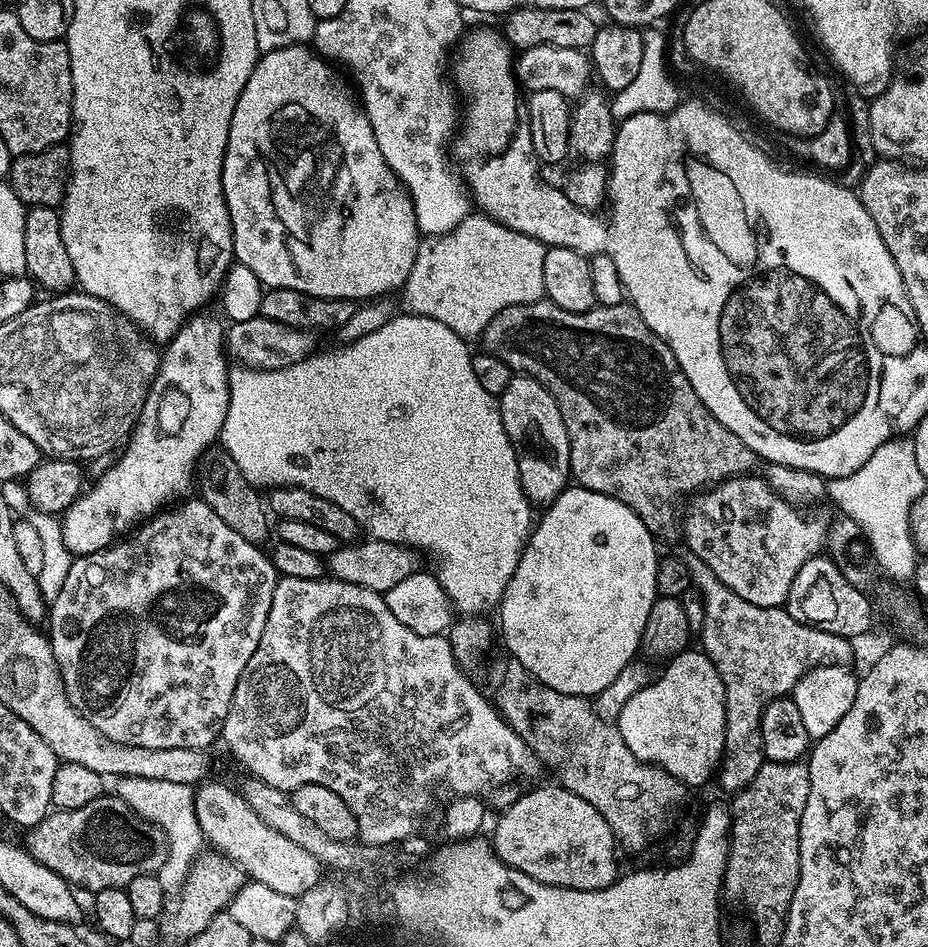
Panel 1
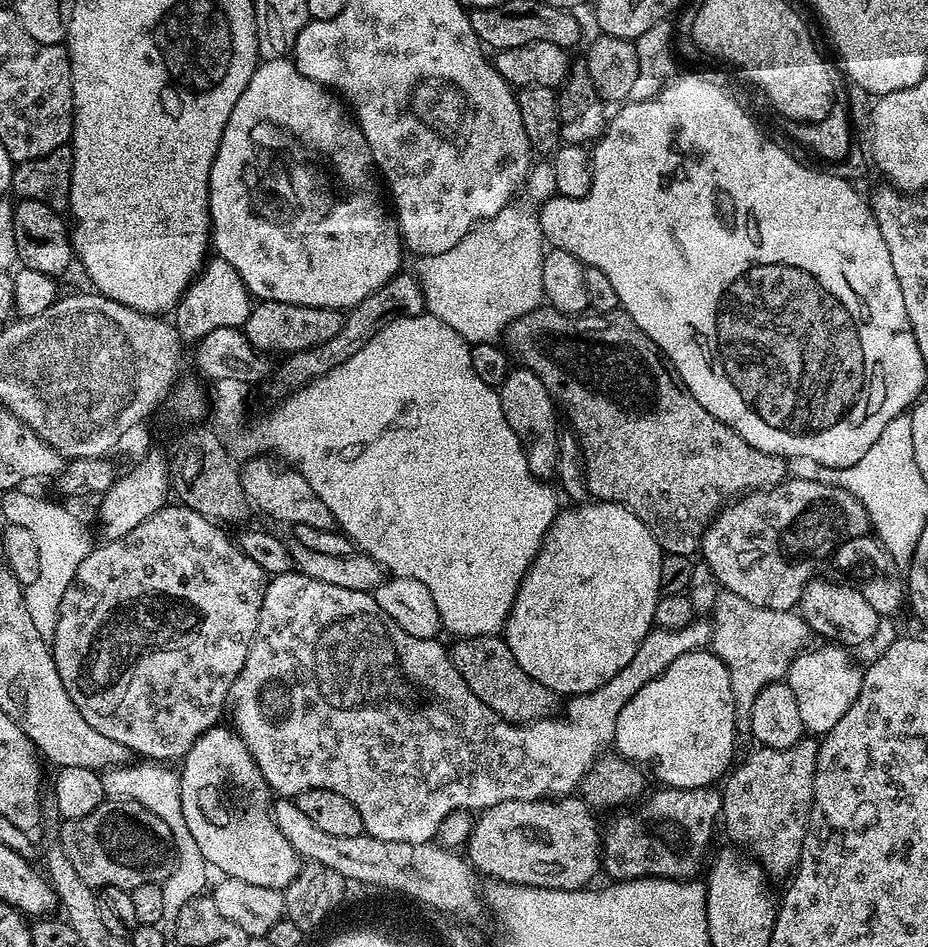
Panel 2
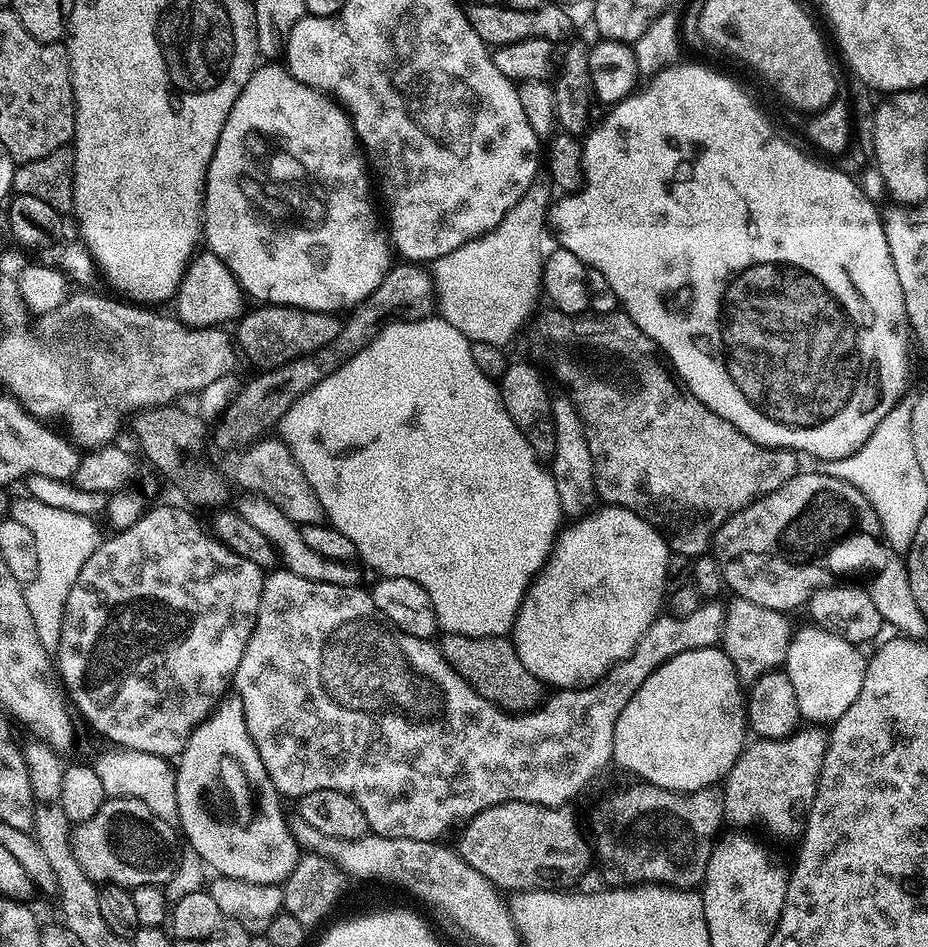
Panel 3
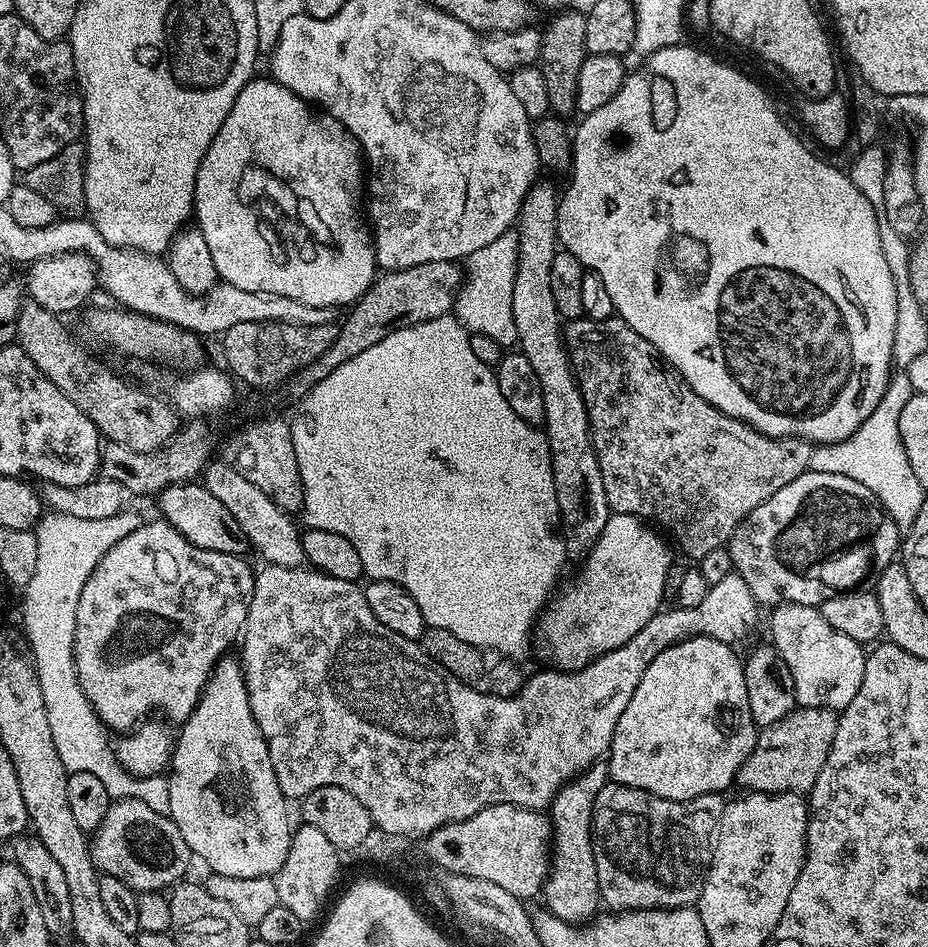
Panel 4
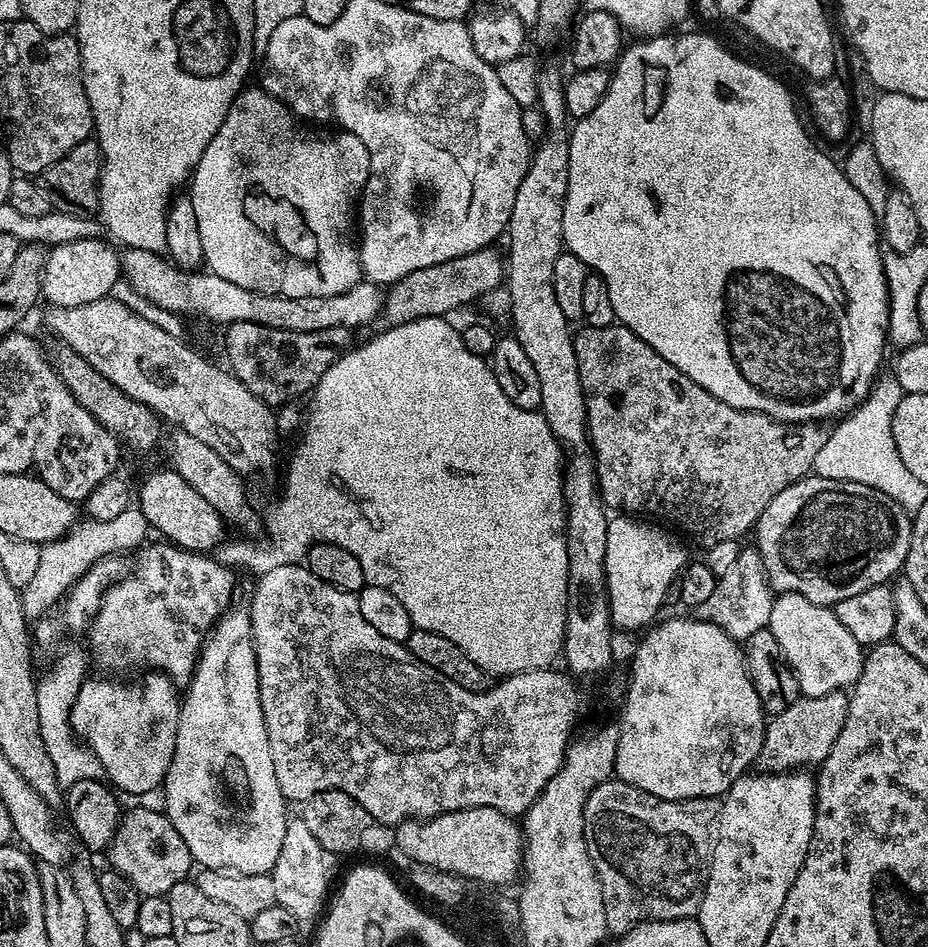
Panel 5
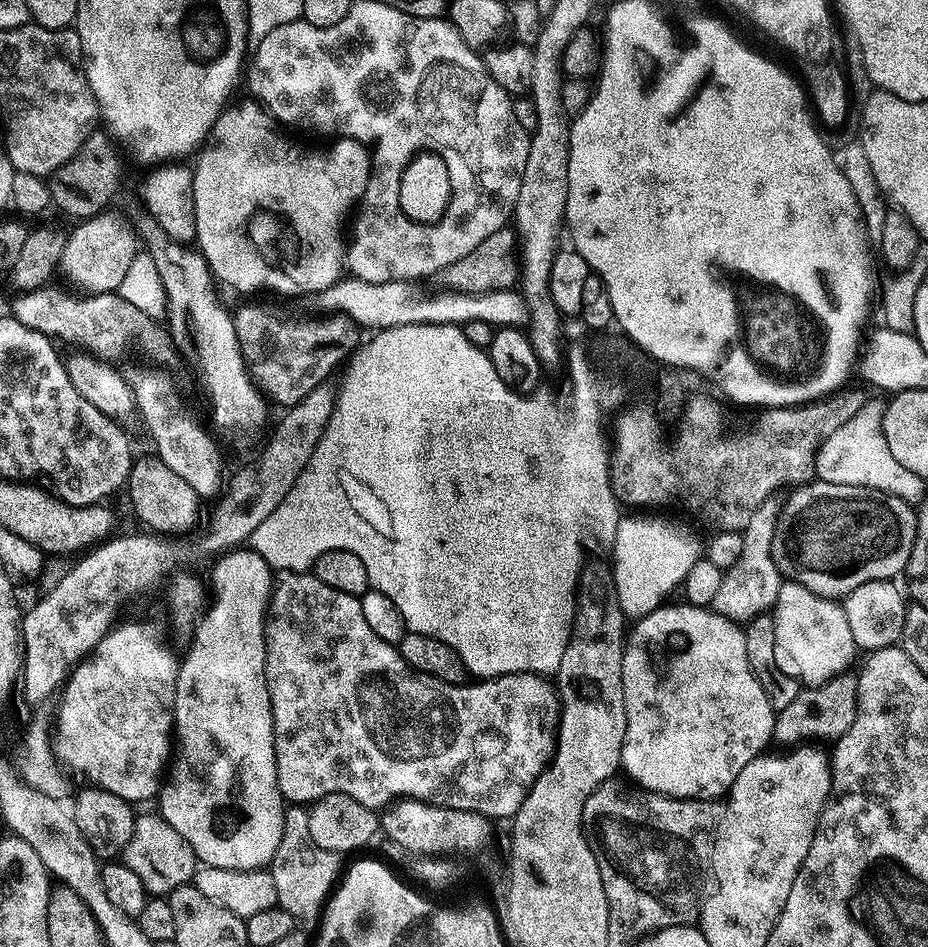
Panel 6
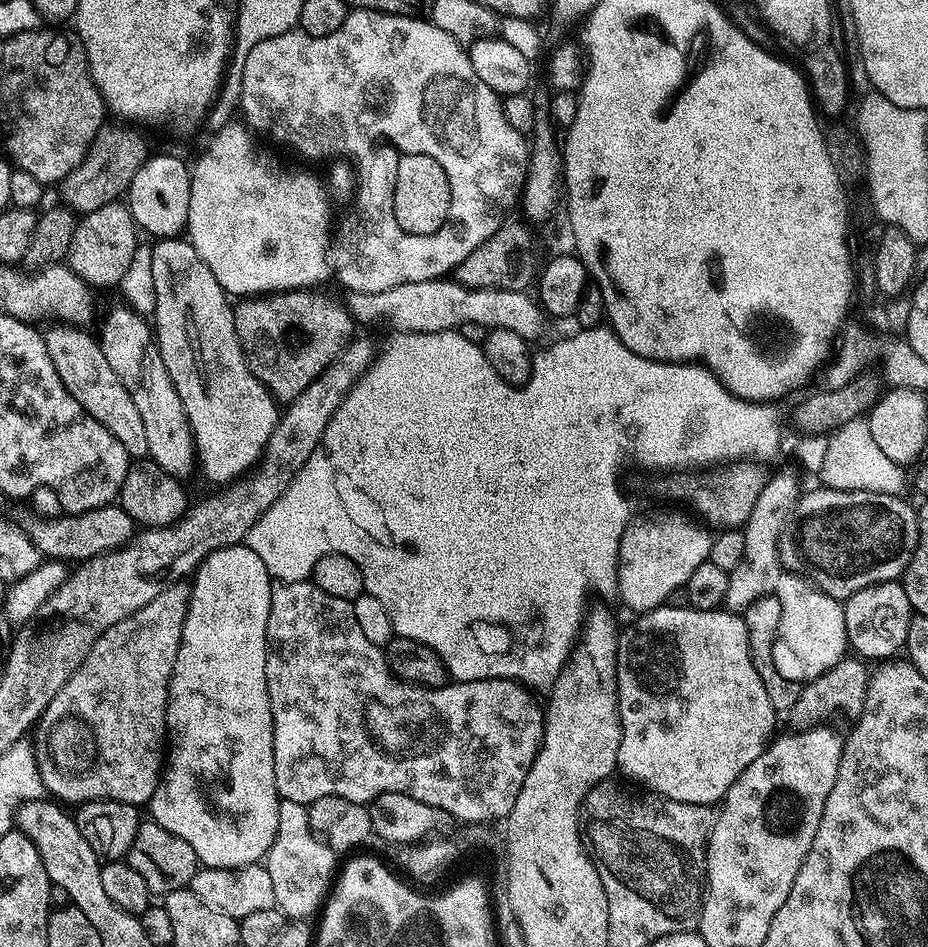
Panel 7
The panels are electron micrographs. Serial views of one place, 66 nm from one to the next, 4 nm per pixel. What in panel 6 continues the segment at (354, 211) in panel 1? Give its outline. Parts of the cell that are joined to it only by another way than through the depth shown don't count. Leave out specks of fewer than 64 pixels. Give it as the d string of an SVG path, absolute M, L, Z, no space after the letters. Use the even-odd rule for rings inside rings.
M247 98L241 104L229 103L224 113L214 122L212 132L206 143L199 149L195 157L194 171L192 174L192 189L194 190L194 214L196 215L196 239L200 244L199 255L208 263L213 277L224 284L229 284L236 292L281 292L284 296L311 297L313 294L326 290L334 281L341 279L346 268L346 240L340 237L344 228L344 219L359 205L364 197L368 179L372 173L372 157L365 145L357 140L336 138L331 141L329 148L307 148L304 144L295 144L288 136L283 136L281 125L275 116L255 99Z

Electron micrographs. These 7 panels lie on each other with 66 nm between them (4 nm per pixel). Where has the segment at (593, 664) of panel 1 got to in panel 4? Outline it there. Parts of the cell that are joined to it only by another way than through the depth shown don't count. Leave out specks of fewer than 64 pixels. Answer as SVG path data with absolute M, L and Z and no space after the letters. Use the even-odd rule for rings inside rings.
M621 512L609 515L606 530L579 565L580 573L553 591L534 625L538 648L540 644L553 669L577 672L585 668L599 656L630 642L661 611L666 572L674 556L664 545L665 537L651 530L656 531L641 517Z

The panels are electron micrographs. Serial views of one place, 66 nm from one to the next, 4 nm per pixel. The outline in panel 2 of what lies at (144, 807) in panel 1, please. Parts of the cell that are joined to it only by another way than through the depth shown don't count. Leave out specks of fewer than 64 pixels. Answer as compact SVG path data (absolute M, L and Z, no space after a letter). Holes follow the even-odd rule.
M129 762L121 764L119 767L110 767L102 775L102 786L104 787L105 797L116 798L121 800L133 800L142 806L146 806L146 810L150 810L150 814L158 814L158 818L162 818L162 822L166 822L166 826L170 826L172 837L176 843L176 865L163 884L161 884L163 909L165 911L164 920L170 922L179 921L182 913L187 909L188 905L194 900L199 900L205 895L208 884L208 872L210 873L210 865L205 860L202 850L198 850L198 842L194 842L194 834L190 834L190 830L186 830L186 818L182 816L182 790L180 789L180 773L179 771L170 769L160 762L140 762L144 764L136 764L137 762Z

